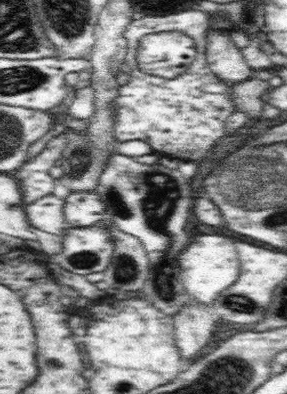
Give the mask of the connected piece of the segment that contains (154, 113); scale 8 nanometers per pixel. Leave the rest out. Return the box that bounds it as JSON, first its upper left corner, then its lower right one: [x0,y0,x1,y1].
[114,16,236,161]

